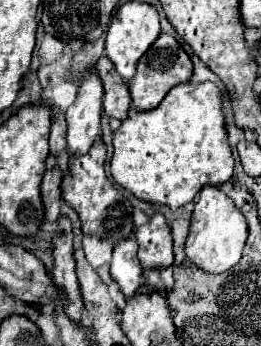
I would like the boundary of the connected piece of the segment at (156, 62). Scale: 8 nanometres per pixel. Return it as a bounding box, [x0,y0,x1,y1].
[130,33,192,111]

